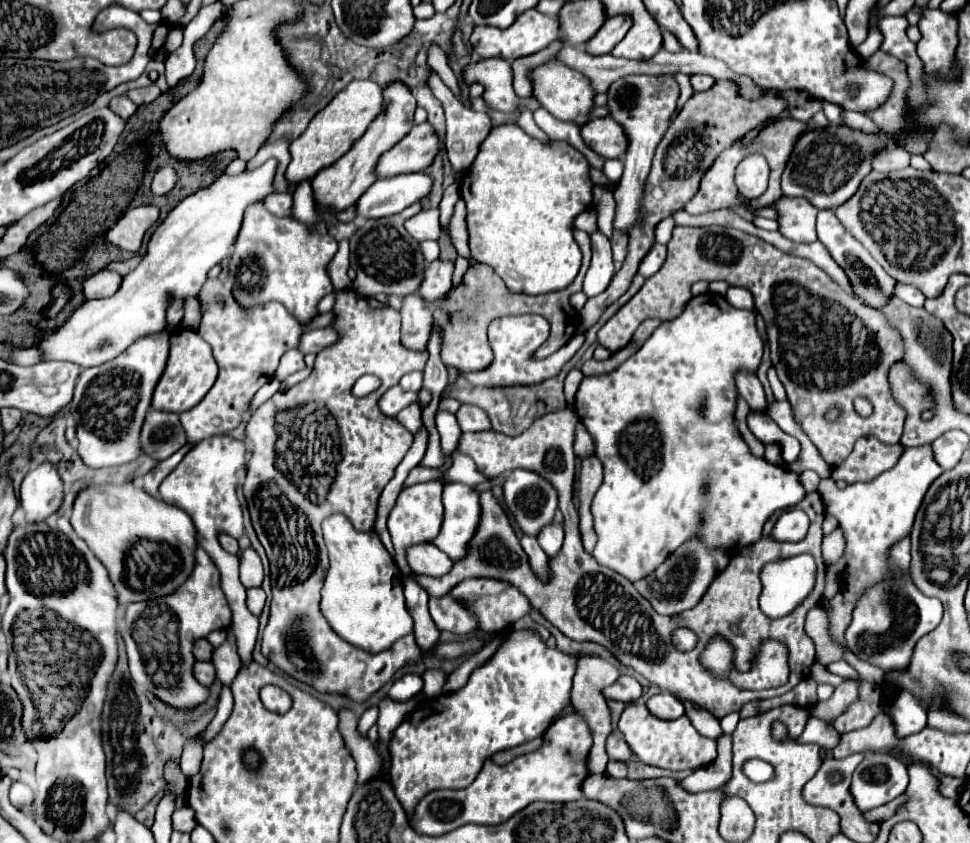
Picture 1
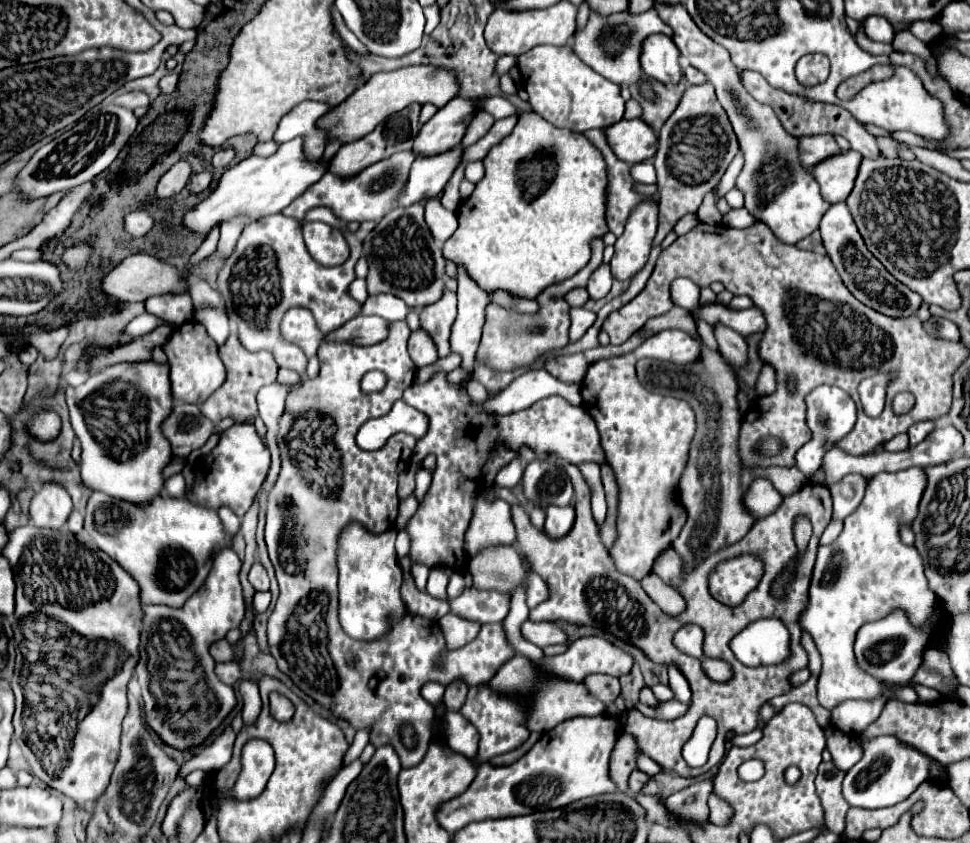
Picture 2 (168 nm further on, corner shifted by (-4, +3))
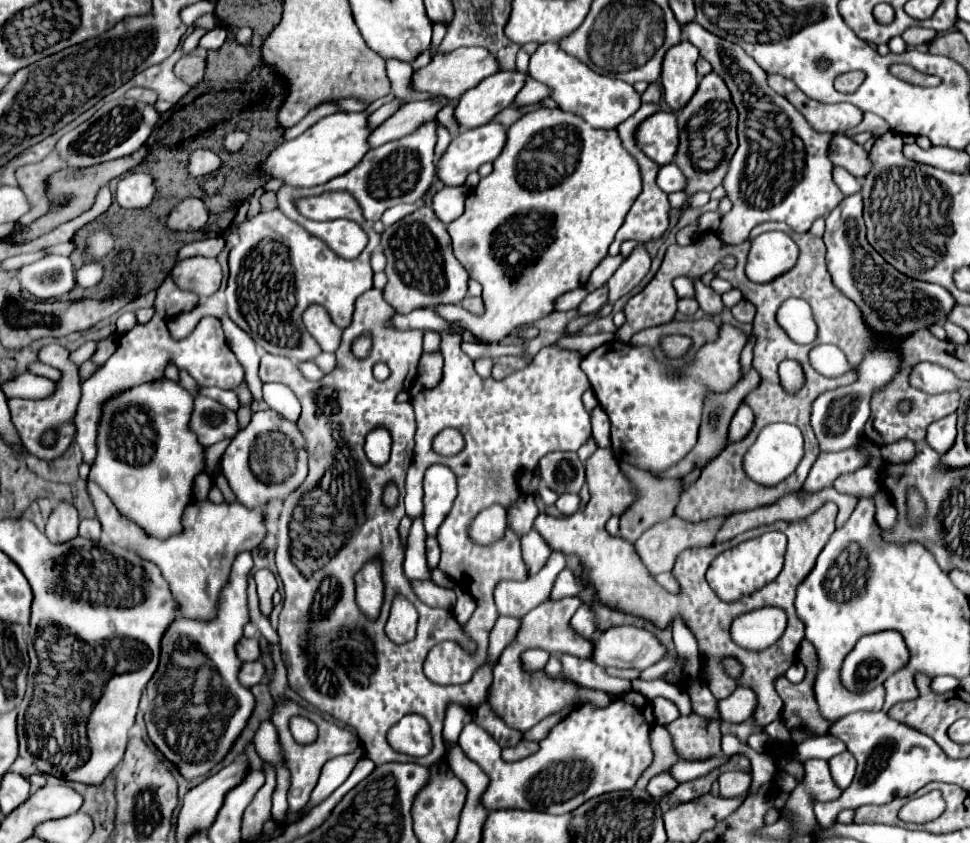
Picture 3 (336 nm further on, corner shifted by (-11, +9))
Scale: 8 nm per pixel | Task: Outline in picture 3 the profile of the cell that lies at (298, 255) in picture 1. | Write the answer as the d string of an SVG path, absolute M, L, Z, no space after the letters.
M334 191L330 193L330 197L338 197L338 199L346 199L346 219L352 219L354 223L358 223L366 235L368 235L368 245L366 249L352 261L340 259L326 243L322 243L318 237L310 235L304 227L300 227L296 221L284 217L278 209L274 211L260 211L258 215L254 215L252 219L244 221L238 227L238 235L240 235L240 243L230 251L228 255L228 267L230 267L230 275L228 275L228 285L226 285L226 301L228 301L228 317L248 335L252 335L252 339L256 341L256 345L264 347L268 353L272 355L282 355L282 357L290 357L290 359L298 359L298 361L312 361L320 355L320 345L316 343L316 339L304 329L302 325L302 311L312 305L318 303L324 309L328 309L332 321L338 327L348 327L352 321L352 313L354 313L354 303L356 299L366 293L368 289L372 289L372 269L370 269L370 253L378 247L380 243L380 235L372 229L372 223L364 219L360 205L344 191Z

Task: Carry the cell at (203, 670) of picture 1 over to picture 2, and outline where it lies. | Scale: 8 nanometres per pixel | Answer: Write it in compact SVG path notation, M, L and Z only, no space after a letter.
M233 661L233 663L217 663L215 671L217 671L219 679L221 679L225 685L235 685L235 683L241 681L241 677L243 677L243 671L241 671L241 667L239 667L237 661Z

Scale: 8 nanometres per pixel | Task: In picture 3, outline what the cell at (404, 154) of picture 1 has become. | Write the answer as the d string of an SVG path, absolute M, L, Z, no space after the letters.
M498 71L484 79L474 89L468 89L454 107L454 119L460 129L476 129L490 123L496 113L508 107L520 87L524 85L526 73L520 71Z

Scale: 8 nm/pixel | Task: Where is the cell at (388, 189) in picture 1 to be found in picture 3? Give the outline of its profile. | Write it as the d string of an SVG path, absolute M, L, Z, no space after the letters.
M494 121L482 125L482 127L476 127L476 129L468 129L460 135L456 135L448 149L436 159L436 177L448 185L448 187L458 187L458 185L464 185L466 177L476 171L482 163L488 163L488 161L494 161L502 147L504 147L504 139L506 139L506 129Z

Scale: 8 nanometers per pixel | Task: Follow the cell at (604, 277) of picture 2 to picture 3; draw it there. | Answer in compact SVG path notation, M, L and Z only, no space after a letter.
M602 285L596 291L588 293L588 297L578 305L578 309L580 309L580 313L586 315L586 313L600 309L604 303L608 303L608 285Z

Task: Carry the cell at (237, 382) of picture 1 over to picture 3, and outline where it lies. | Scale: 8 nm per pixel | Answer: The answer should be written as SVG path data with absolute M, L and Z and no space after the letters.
M310 305L306 311L304 311L304 325L308 329L308 333L318 341L318 345L322 347L322 351L330 351L334 353L340 345L340 335L342 335L342 329L336 327L330 317L328 317L328 311L320 305Z

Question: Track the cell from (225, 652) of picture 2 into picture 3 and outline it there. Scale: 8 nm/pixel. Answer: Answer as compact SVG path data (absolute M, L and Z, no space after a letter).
M242 637L240 643L236 645L236 655L240 657L240 661L256 661L260 657L260 645L258 645L258 641Z

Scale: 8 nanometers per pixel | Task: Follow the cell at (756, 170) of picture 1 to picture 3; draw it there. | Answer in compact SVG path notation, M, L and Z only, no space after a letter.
M696 21L682 25L682 33L698 47L700 55L712 65L712 71L724 79L740 113L740 145L724 179L724 189L734 207L722 215L720 239L738 245L748 239L754 225L764 221L784 221L796 233L806 233L816 219L826 217L844 199L832 181L832 163L828 161L832 135L814 131L782 95L772 91L766 83L766 71L740 45L708 33Z

